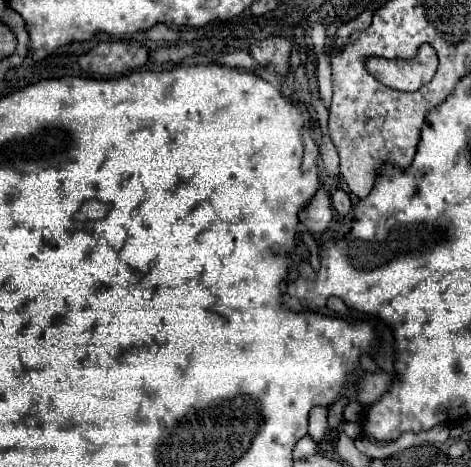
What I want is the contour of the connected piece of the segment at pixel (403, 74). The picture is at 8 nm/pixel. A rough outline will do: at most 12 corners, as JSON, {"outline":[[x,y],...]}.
{"outline":[[432,46],[414,60],[370,58],[368,72],[384,86],[414,92],[438,68]]}

